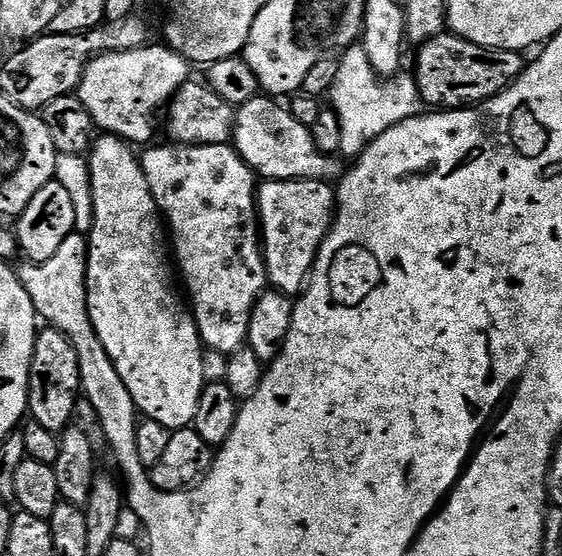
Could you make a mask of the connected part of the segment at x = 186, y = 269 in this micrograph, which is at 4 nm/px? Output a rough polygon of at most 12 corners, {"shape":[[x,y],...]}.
{"shape":[[226,143],[142,152],[204,348],[269,287],[257,176]]}

